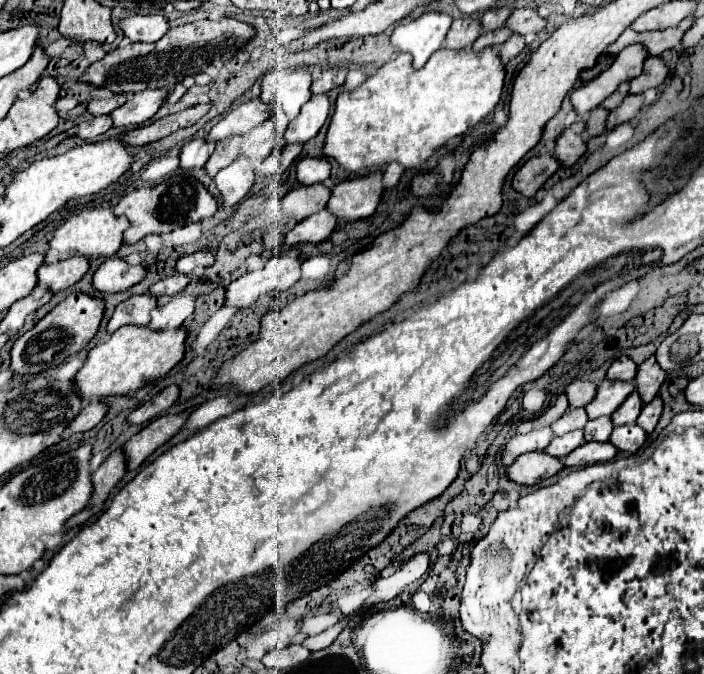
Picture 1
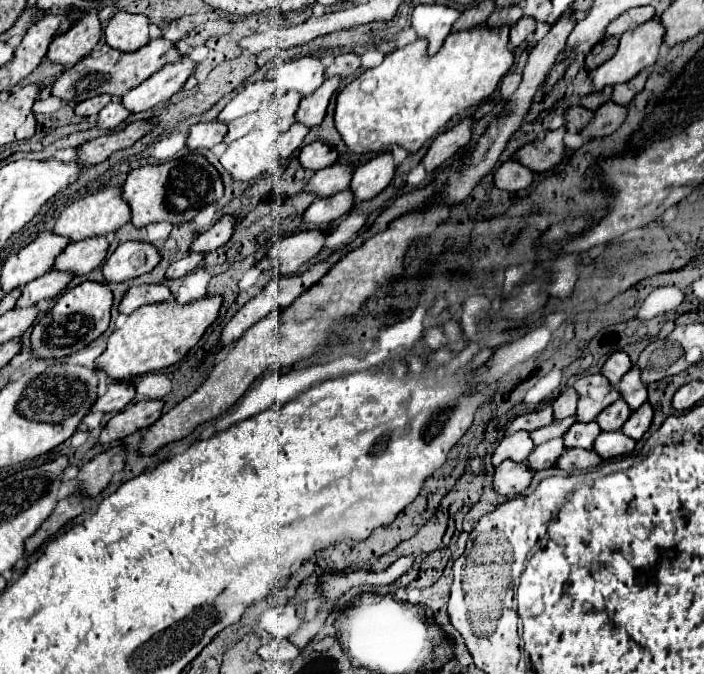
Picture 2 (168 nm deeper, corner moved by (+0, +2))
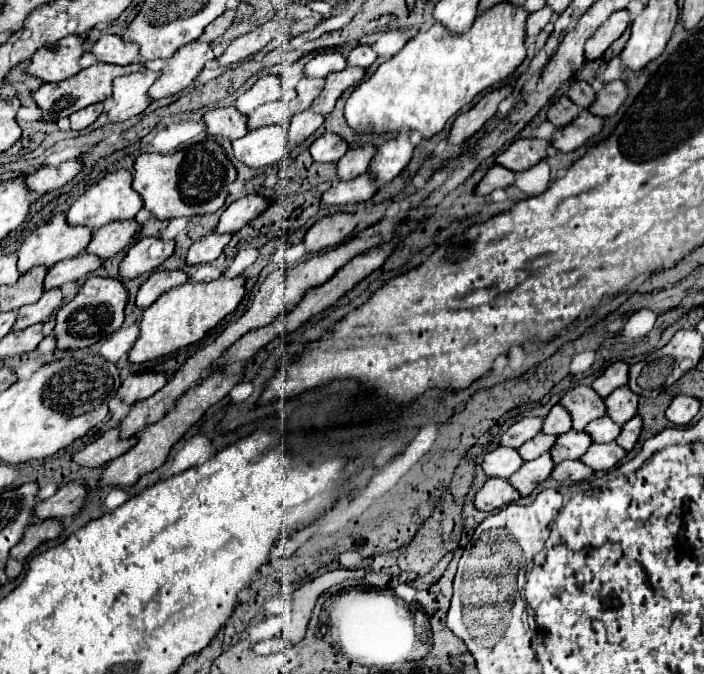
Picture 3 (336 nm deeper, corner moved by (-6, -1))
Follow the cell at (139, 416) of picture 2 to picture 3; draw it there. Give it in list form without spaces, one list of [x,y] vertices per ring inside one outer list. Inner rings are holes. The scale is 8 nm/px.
[[[109,429],[97,441],[93,441],[93,443],[85,445],[81,451],[77,451],[71,459],[79,467],[101,467],[101,465],[109,463],[111,459],[123,455],[129,449],[129,445],[133,445],[133,441],[137,441],[137,439],[135,437],[119,439],[119,429]]]

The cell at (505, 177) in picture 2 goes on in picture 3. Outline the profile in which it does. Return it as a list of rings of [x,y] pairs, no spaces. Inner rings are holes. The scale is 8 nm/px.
[[[493,165],[493,167],[487,169],[485,177],[483,177],[483,179],[479,181],[479,185],[475,187],[475,193],[487,197],[487,195],[489,195],[491,191],[495,191],[495,189],[505,189],[505,187],[509,187],[509,185],[513,183],[513,179],[515,179],[515,173],[513,173],[513,171],[501,167],[501,165]]]

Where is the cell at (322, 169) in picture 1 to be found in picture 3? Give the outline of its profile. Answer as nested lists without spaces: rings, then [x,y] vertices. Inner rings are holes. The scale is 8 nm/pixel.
[[[323,133],[321,137],[317,137],[311,143],[309,153],[319,163],[337,163],[347,153],[347,149],[349,149],[349,145],[343,137],[335,135],[335,133]]]

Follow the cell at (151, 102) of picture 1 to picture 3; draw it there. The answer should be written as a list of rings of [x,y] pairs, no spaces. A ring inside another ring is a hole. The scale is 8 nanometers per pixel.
[[[203,41],[185,43],[175,51],[167,67],[161,71],[161,77],[151,85],[149,97],[161,99],[183,91],[185,87],[191,85],[191,81],[211,59],[215,59],[211,43],[203,43]]]

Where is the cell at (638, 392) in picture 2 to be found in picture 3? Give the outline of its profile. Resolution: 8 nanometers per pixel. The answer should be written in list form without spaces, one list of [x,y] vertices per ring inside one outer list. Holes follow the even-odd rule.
[[[627,387],[615,389],[609,397],[605,397],[605,407],[607,407],[607,415],[617,423],[617,425],[625,425],[629,419],[635,417],[637,413],[637,395],[633,391],[629,391]]]

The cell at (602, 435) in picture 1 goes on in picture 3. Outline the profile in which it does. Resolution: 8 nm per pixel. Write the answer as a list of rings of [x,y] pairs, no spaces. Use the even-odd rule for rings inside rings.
[[[571,429],[557,437],[557,441],[549,453],[551,453],[553,463],[557,465],[565,459],[581,459],[581,455],[589,449],[589,445],[591,445],[591,439],[587,433],[577,433]]]

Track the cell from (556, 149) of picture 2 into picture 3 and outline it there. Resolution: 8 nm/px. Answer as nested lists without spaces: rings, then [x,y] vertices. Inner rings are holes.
[[[515,139],[503,153],[495,157],[495,163],[511,171],[527,171],[547,157],[549,141],[543,139]]]

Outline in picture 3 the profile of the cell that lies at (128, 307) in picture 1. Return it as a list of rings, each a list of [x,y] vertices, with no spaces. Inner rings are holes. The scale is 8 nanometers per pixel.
[[[155,271],[151,273],[151,277],[139,287],[137,293],[137,307],[139,309],[147,309],[151,303],[155,303],[165,291],[169,291],[171,287],[183,285],[187,281],[187,273],[185,271]]]

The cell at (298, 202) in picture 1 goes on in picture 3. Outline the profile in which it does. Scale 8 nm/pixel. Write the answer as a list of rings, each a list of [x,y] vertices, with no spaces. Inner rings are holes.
[[[361,145],[361,147],[353,147],[349,149],[339,161],[337,161],[337,173],[339,173],[339,179],[353,179],[361,173],[367,171],[369,167],[369,161],[373,159],[375,155],[375,145]]]

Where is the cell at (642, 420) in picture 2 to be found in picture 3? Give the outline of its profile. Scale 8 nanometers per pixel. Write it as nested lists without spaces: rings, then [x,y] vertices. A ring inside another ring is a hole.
[[[635,415],[631,421],[627,421],[621,427],[621,433],[617,437],[617,445],[623,447],[625,451],[631,451],[633,445],[637,443],[637,439],[639,439],[639,433],[641,433],[641,417]]]

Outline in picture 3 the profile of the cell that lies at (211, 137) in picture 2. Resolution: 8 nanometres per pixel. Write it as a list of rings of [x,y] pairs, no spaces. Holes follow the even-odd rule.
[[[235,105],[229,107],[217,107],[217,109],[209,109],[203,117],[203,121],[207,123],[207,133],[211,137],[225,137],[229,141],[235,141],[239,137],[243,137],[249,129],[247,129],[247,115],[241,115]]]

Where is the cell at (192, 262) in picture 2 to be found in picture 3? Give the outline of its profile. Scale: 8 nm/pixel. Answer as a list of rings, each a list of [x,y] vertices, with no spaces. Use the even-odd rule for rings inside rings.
[[[207,233],[205,237],[197,239],[191,247],[189,247],[189,255],[187,255],[187,263],[189,265],[197,265],[197,263],[211,263],[215,261],[221,253],[223,247],[231,241],[231,233]]]

